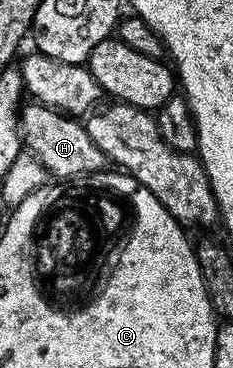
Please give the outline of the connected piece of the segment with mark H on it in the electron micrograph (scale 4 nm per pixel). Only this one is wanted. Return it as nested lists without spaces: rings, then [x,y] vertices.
[[[38,103],[26,104],[20,112],[20,130],[24,146],[36,157],[46,172],[69,179],[102,172],[107,160],[101,150],[92,143],[86,128],[70,116]]]

